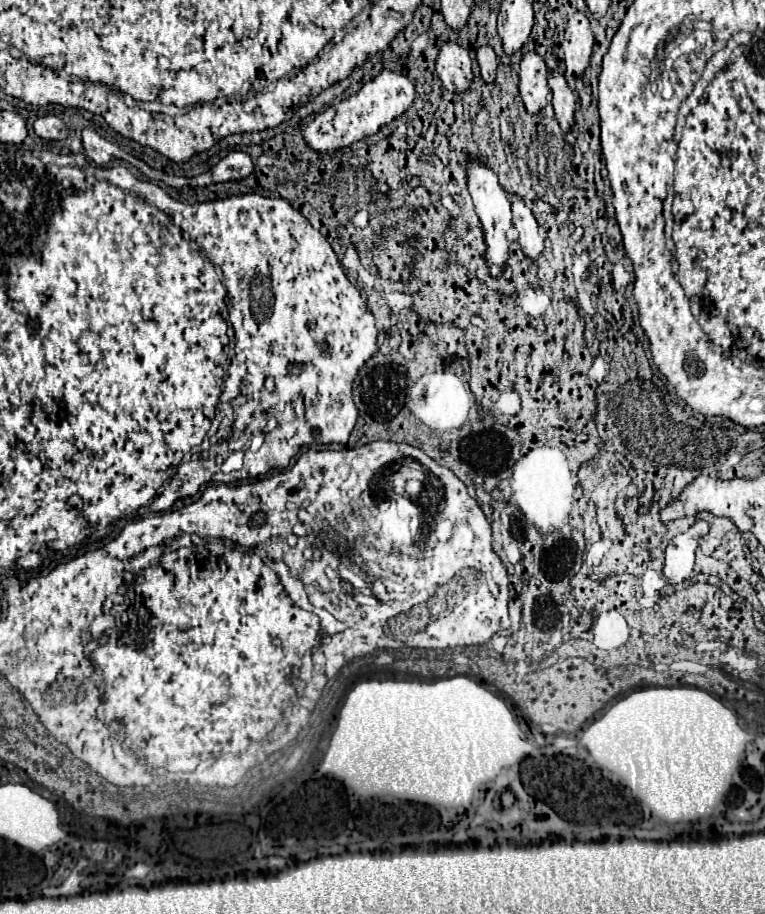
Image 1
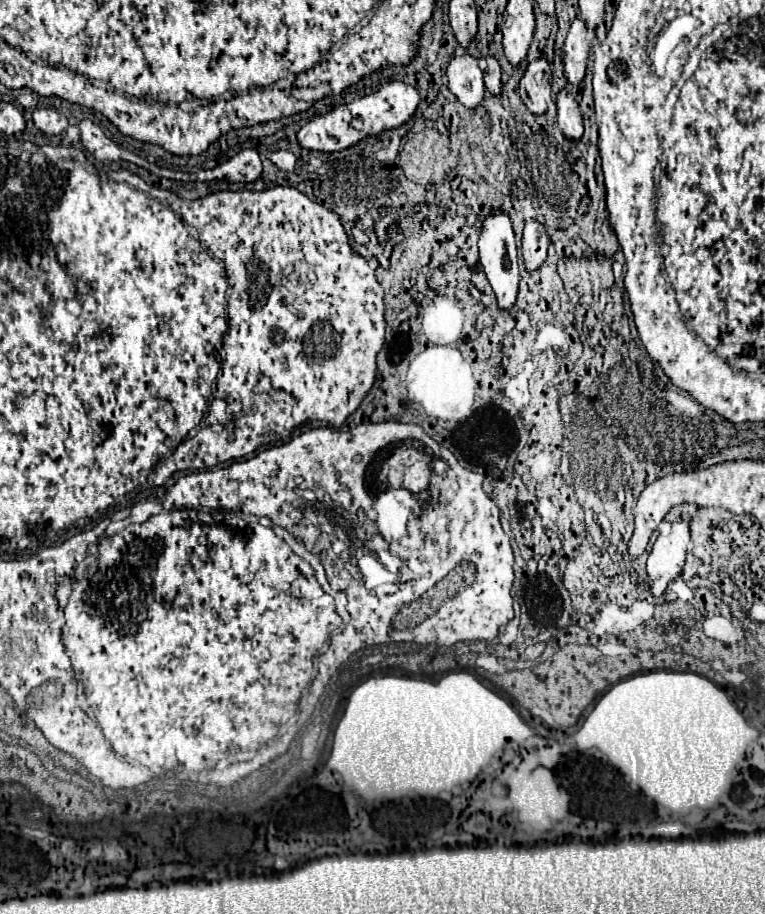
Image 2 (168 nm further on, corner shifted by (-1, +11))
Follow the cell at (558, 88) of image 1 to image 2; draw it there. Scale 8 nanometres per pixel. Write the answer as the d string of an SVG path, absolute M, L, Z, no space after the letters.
M561 90L557 94L557 112L559 112L557 124L559 124L561 132L565 134L565 138L581 140L581 136L583 136L581 110L579 110L579 104L575 102L575 98L567 90Z

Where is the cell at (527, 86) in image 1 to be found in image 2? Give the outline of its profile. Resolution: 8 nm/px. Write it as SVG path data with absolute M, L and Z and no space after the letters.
M539 58L527 66L519 82L519 92L529 112L537 116L547 112L547 106L551 102L551 68L547 60Z

